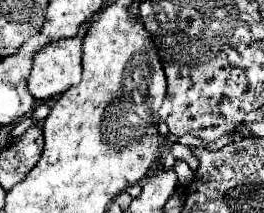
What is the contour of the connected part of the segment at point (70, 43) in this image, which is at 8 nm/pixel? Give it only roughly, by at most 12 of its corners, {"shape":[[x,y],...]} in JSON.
{"shape":[[78,36],[46,45],[34,57],[28,89],[52,99],[82,79]]}

